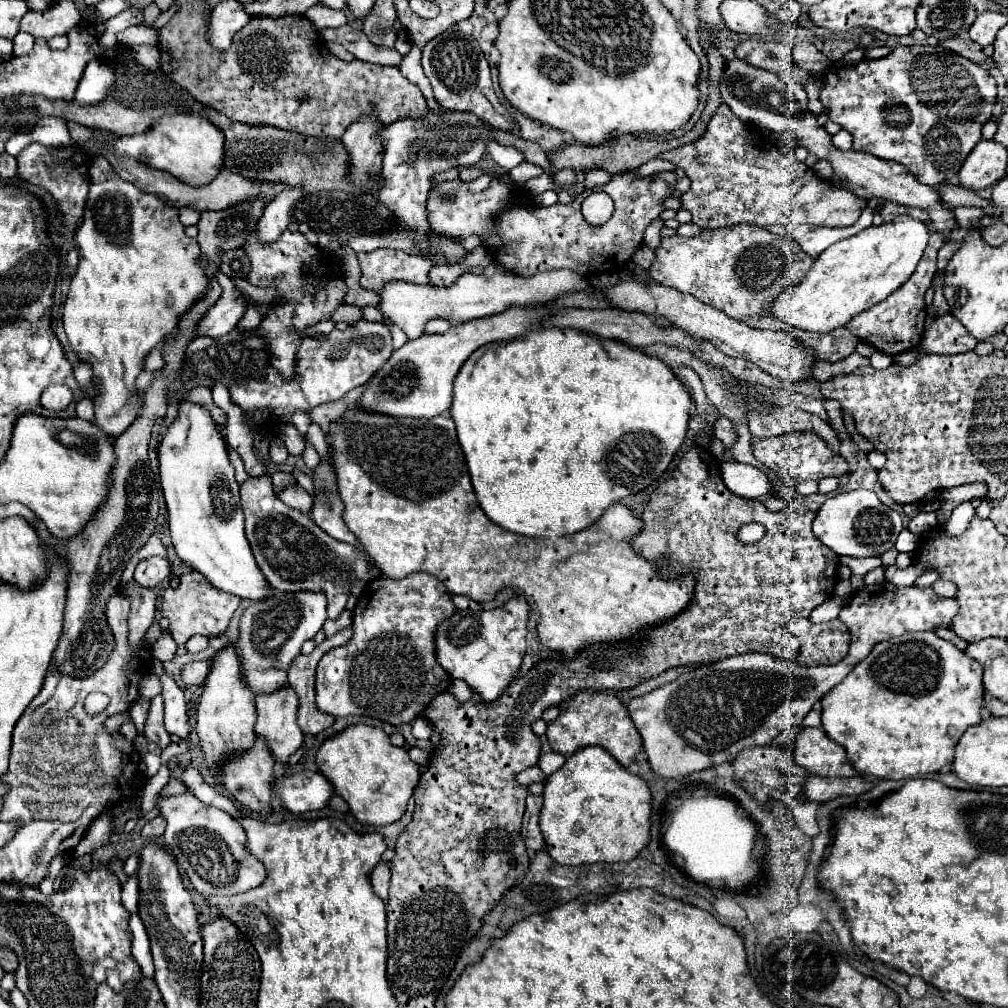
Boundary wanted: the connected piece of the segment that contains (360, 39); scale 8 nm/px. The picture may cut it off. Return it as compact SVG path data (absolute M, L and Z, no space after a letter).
M351 24L341 26L341 28L323 28L321 38L327 42L339 42L345 46L355 58L381 64L381 66L399 66L401 64L401 54L395 48L385 48L373 44L363 30L353 28Z

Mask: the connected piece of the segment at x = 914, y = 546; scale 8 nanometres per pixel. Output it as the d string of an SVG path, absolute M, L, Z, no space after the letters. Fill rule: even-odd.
M904 528L897 537L895 548L898 552L916 552L919 550L919 537Z

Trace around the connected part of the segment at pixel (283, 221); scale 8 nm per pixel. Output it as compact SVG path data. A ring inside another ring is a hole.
M287 188L279 198L275 198L265 208L263 216L257 222L257 230L255 230L255 238L261 244L275 242L275 238L287 230L287 226L291 224L291 212L295 204L301 200L301 194L303 194L301 188L291 188L291 190Z

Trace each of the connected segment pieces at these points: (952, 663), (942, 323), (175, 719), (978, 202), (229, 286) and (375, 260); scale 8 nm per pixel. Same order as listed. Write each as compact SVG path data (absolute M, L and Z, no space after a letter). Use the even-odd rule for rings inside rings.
M911 632L911 634L903 634L899 638L891 638L891 640L885 640L885 642L879 642L873 652L841 682L837 684L823 700L823 728L825 728L825 734L837 742L839 746L843 746L847 750L847 756L849 756L849 762L855 766L857 772L861 774L869 774L869 776L875 776L875 778L883 778L883 780L907 780L907 778L917 778L921 774L933 774L933 772L939 772L943 766L951 764L953 762L953 756L955 756L955 746L961 738L961 734L969 728L969 726L977 726L981 722L981 708L983 708L983 666L973 660L973 658L967 658L961 650L957 650L951 642L939 638L935 632Z
M943 314L935 318L931 328L925 332L921 340L921 348L915 348L913 352L903 352L895 358L901 366L913 366L919 356L923 354L959 354L973 350L977 346L977 340L965 330L965 326L959 324L959 320L953 314Z
M153 658L151 662L151 670L153 674L159 676L161 684L163 684L163 700L165 700L165 728L169 734L175 734L179 738L187 738L191 732L189 726L189 718L187 718L187 710L185 710L185 698L183 698L183 690L167 676L163 664L159 660Z
M945 186L945 188L939 188L939 194L941 194L943 202L949 206L979 206L985 210L987 216L995 216L995 209L991 202L981 198L973 190L965 190L961 186Z
M223 272L217 274L217 280L223 286L223 294L217 300L217 304L199 322L197 336L221 338L221 336L229 334L245 314L245 306L247 306L245 292L241 292L233 284L233 280L229 280Z
M375 250L358 253L357 258L361 264L361 286L365 290L381 292L381 286L393 280L411 284L431 284L427 274L433 264L413 254L405 254L401 250Z

